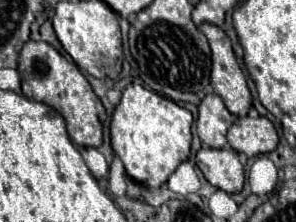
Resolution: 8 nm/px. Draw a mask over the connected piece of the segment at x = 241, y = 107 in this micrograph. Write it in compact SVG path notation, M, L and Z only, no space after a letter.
M203 23L201 31L209 39L209 45L213 51L213 55L211 55L211 59L213 59L211 85L215 89L215 93L223 99L225 107L233 115L245 117L251 109L253 97L247 87L247 79L235 59L229 37L217 25L211 25L211 23Z

